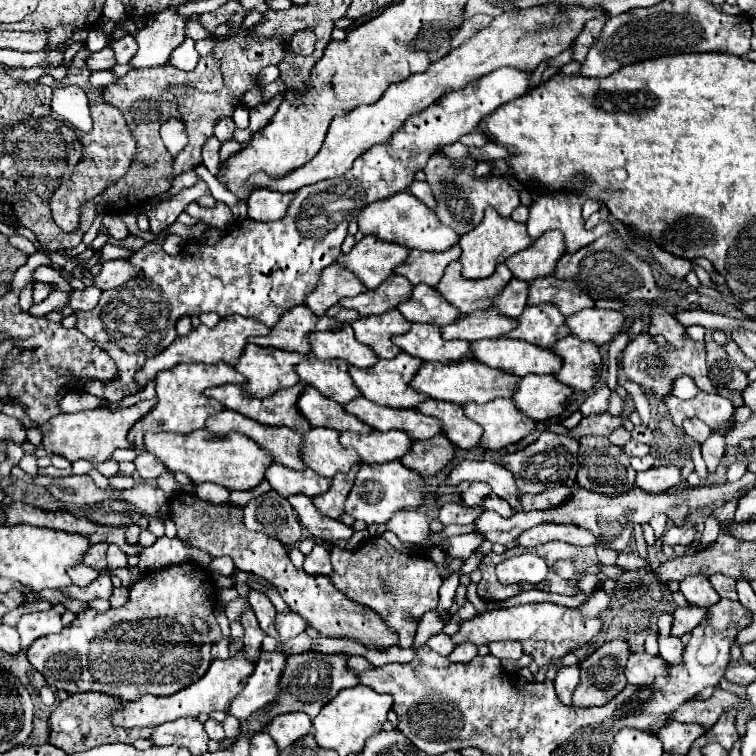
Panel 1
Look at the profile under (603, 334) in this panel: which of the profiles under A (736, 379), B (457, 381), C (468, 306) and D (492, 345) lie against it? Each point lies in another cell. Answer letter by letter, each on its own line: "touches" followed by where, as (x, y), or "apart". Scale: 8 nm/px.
A: apart
B: apart
C: apart
D: apart

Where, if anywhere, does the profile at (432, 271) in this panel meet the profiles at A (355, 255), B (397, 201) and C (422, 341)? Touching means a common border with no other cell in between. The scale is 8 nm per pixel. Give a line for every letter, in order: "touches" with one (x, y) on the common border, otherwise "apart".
A: touches (402, 262)
B: touches (433, 251)
C: apart

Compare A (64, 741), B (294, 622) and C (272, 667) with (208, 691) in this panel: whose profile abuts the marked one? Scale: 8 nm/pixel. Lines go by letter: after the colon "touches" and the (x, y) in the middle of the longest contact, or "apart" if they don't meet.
A: touches (124, 726)
B: apart
C: touches (242, 690)

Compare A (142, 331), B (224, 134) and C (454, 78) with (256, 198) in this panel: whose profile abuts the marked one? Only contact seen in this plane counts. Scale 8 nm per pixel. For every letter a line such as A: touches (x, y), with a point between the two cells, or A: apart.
A: touches (274, 220)
B: apart
C: touches (276, 190)

